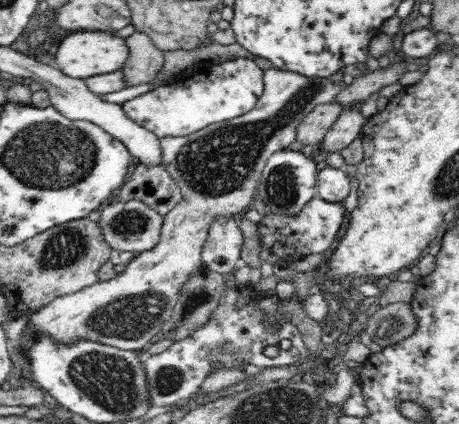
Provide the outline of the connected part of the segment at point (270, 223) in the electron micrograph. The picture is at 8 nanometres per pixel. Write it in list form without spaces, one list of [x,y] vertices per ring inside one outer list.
[[[318,196],[310,200],[296,216],[268,211],[258,222],[262,248],[282,257],[286,262],[304,258],[308,254],[326,252],[336,242],[338,232],[344,224],[344,218],[346,218],[346,210],[343,202],[331,203]]]

